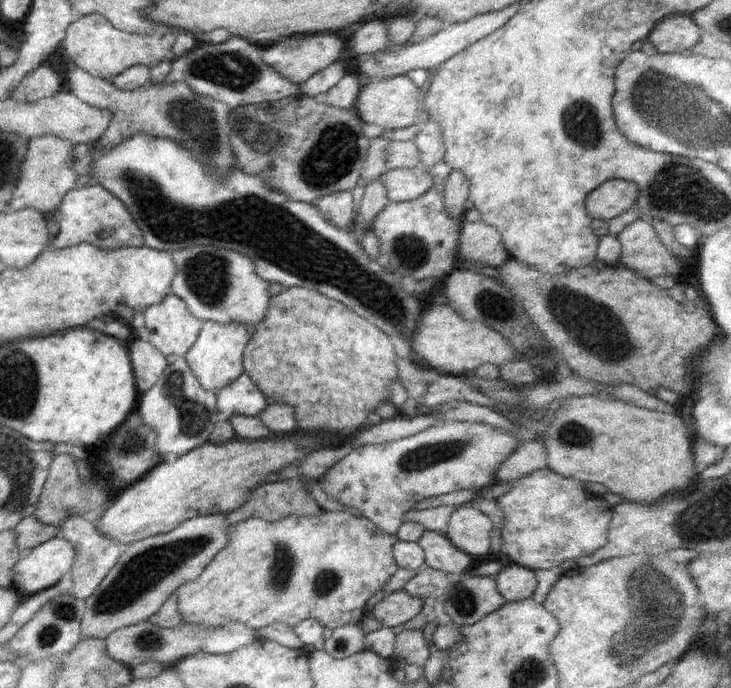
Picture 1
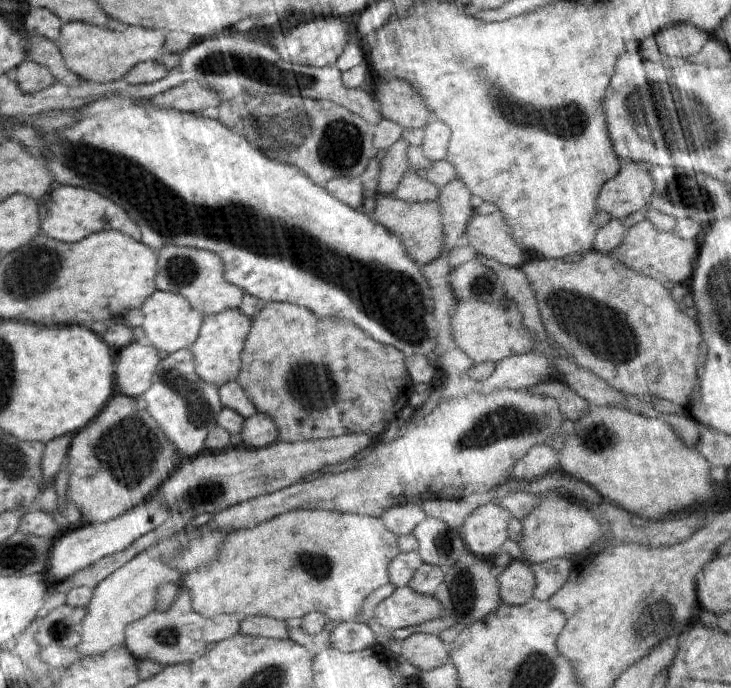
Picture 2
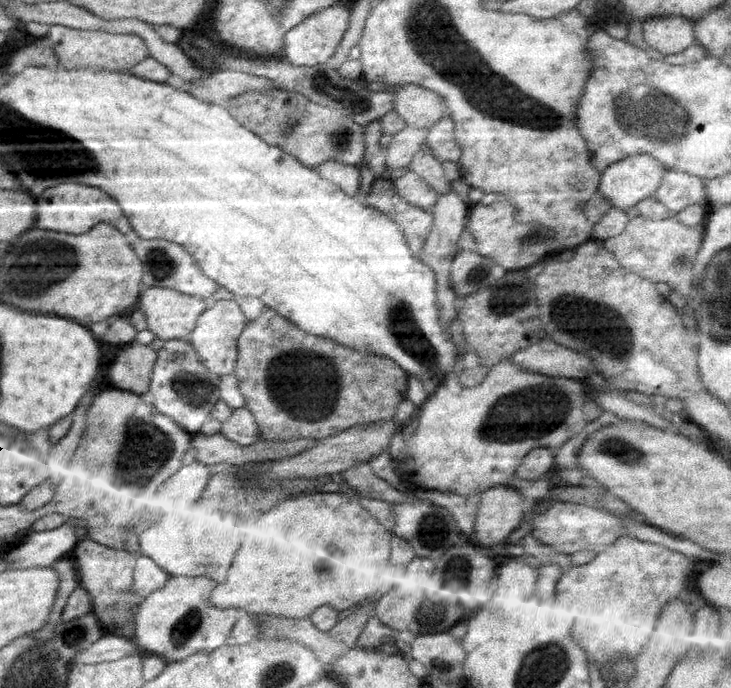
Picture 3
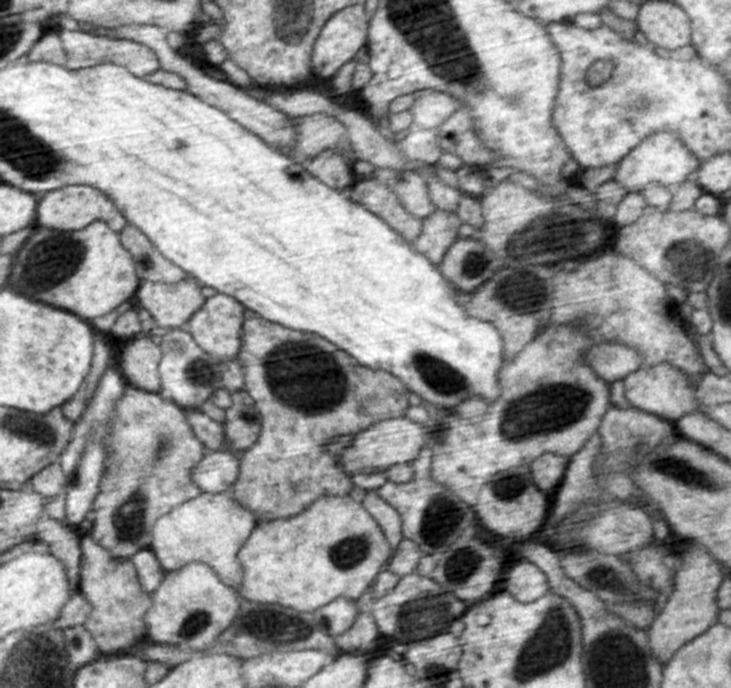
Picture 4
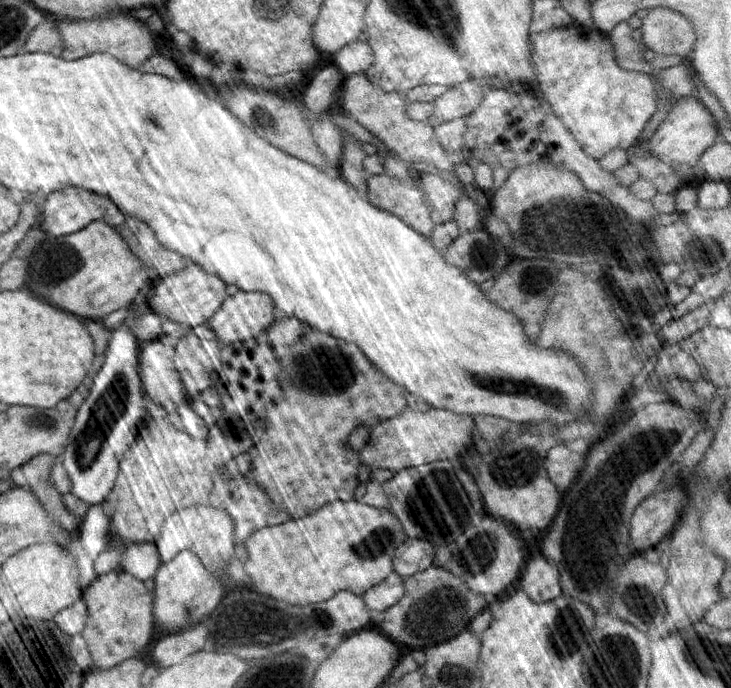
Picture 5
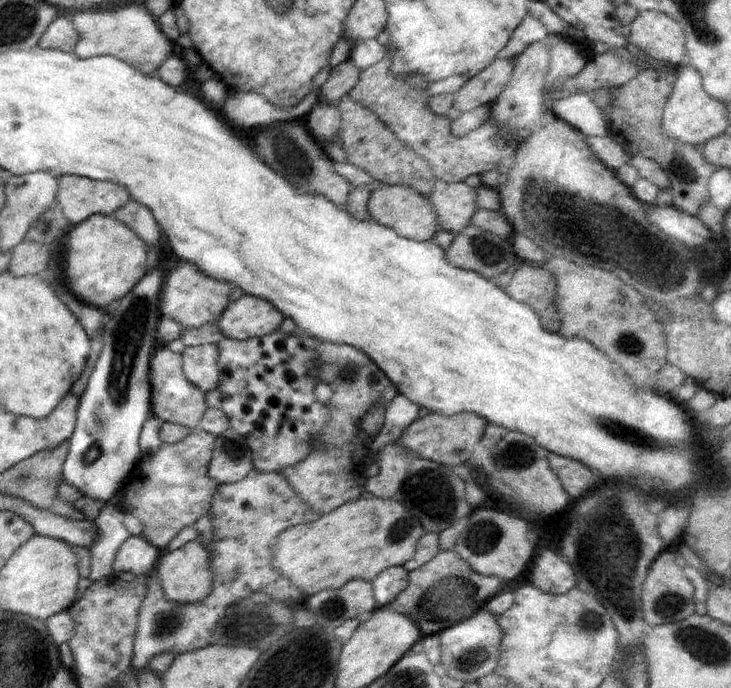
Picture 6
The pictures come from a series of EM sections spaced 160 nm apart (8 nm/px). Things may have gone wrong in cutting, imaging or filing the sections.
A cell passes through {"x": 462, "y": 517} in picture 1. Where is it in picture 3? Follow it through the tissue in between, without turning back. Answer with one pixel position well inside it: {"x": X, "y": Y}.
{"x": 501, "y": 510}

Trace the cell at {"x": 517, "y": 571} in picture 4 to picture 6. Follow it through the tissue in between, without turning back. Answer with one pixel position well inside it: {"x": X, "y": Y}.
{"x": 553, "y": 575}

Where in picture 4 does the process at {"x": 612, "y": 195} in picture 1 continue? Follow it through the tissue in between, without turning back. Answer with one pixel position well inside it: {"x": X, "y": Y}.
{"x": 663, "y": 158}

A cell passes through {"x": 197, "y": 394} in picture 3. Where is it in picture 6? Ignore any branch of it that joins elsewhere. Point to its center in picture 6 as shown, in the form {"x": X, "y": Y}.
{"x": 201, "y": 365}

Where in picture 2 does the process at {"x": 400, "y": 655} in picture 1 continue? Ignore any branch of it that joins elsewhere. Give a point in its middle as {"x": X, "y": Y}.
{"x": 426, "y": 652}

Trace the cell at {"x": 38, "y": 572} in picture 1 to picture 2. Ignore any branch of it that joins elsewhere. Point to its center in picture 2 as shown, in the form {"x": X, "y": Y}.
{"x": 73, "y": 550}

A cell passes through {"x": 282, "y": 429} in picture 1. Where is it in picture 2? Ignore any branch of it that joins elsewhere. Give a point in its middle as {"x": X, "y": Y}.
{"x": 260, "y": 431}

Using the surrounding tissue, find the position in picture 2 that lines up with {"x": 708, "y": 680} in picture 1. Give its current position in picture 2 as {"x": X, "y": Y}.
{"x": 706, "y": 678}

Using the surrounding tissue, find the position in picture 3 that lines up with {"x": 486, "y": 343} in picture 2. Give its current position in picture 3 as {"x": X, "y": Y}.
{"x": 481, "y": 342}

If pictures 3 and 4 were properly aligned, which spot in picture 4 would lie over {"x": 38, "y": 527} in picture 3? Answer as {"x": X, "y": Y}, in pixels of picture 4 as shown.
{"x": 38, "y": 521}

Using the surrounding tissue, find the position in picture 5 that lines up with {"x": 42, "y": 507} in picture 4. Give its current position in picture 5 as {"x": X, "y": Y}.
{"x": 47, "y": 505}

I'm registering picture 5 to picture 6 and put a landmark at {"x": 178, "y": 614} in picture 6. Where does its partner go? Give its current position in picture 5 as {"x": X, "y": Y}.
{"x": 183, "y": 615}

